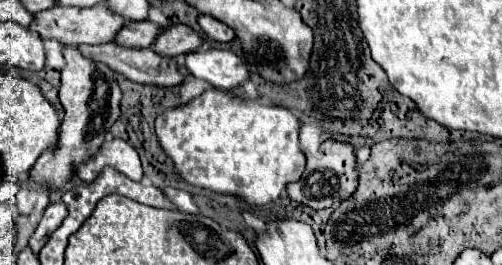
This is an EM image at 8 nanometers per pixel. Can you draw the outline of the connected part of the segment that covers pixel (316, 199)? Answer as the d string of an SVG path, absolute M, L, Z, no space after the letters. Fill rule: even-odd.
M327 139L315 153L307 153L307 169L299 181L287 185L287 195L311 209L333 207L349 199L359 185L359 167L355 159L355 147L351 143Z

